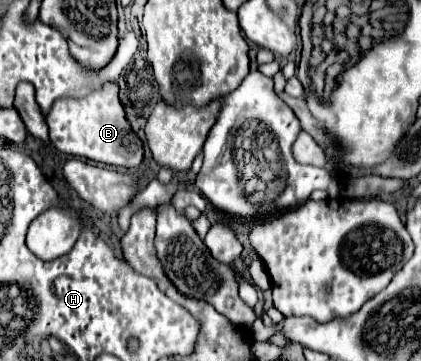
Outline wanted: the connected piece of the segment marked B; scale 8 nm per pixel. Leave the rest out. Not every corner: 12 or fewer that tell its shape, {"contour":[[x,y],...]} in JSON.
{"contour":[[116,83],[58,99],[46,115],[60,153],[126,169],[142,141]]}

